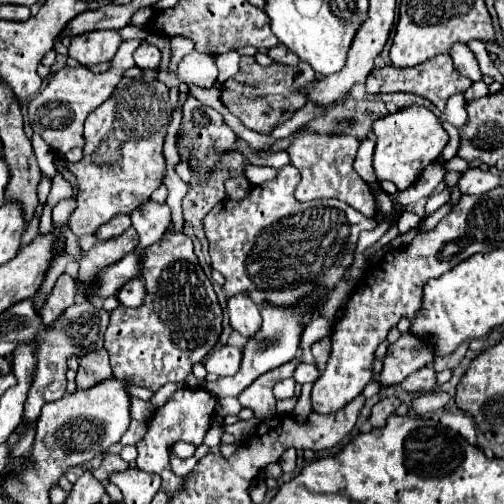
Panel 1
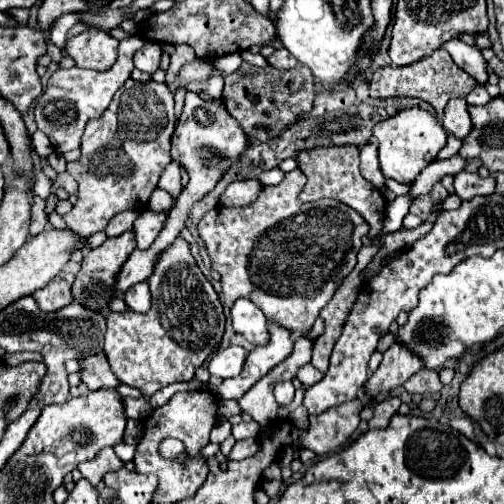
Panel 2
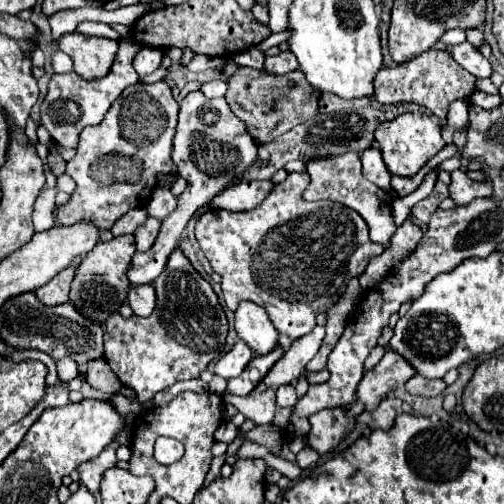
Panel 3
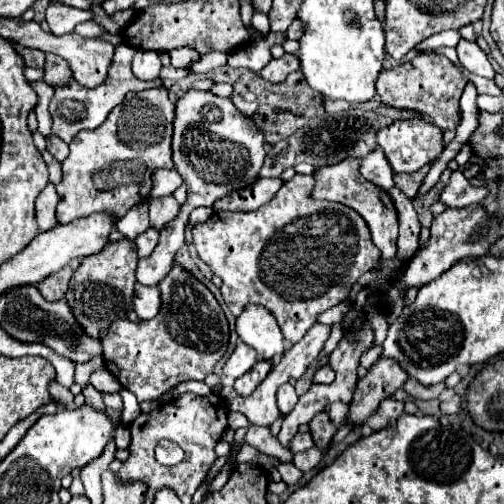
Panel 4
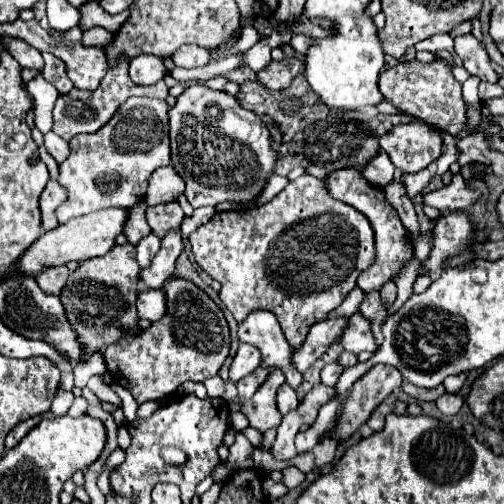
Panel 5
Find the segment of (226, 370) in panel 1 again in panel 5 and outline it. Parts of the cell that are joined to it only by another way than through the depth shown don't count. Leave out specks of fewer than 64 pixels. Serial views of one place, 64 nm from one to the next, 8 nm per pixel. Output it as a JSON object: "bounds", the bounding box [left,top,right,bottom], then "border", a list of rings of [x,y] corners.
{"bounds":[230,344,262,382],"border":[[[240,344],[232,364],[230,364],[230,380],[238,382],[240,378],[252,374],[258,366],[262,364],[260,360],[260,350],[252,348],[250,344]]]}

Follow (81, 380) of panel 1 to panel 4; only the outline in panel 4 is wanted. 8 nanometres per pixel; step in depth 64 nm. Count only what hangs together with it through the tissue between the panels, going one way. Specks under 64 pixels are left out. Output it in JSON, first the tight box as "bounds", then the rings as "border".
{"bounds":[90,366,122,392],"border":[[[102,366],[102,368],[96,370],[96,372],[92,372],[90,384],[92,384],[96,390],[100,390],[100,392],[120,392],[120,390],[122,390],[120,382],[116,380],[116,376],[114,376],[106,366]]]}

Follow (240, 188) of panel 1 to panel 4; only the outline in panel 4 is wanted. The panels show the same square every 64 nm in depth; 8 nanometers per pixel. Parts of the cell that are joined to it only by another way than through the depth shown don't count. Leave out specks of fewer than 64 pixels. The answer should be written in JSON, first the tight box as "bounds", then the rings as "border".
{"bounds":[212,178,280,212],"border":[[[260,178],[248,188],[230,192],[226,198],[220,198],[212,204],[212,210],[230,210],[230,212],[252,212],[270,202],[270,198],[280,190],[280,178]]]}

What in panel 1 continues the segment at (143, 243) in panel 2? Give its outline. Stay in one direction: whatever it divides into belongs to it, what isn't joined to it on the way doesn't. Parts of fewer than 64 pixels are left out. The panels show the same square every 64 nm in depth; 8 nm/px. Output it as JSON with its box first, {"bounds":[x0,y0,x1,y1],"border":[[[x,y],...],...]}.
{"bounds":[130,200,172,248],"border":[[[152,200],[140,204],[130,214],[130,218],[132,218],[132,228],[136,228],[140,236],[140,248],[146,248],[148,244],[160,240],[160,236],[164,236],[164,232],[172,224],[168,204],[158,204]]]}

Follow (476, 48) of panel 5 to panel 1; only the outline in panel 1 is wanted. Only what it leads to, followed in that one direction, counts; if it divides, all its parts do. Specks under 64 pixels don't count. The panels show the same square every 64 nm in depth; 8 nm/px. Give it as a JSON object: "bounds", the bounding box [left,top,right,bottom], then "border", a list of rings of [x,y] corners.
{"bounds":[450,44,482,82],"border":[[[456,44],[456,48],[452,48],[452,54],[450,54],[450,56],[454,58],[454,68],[456,68],[462,76],[470,78],[472,82],[482,80],[482,72],[480,72],[480,68],[478,68],[478,62],[476,62],[472,50],[470,50],[466,44]]]}

